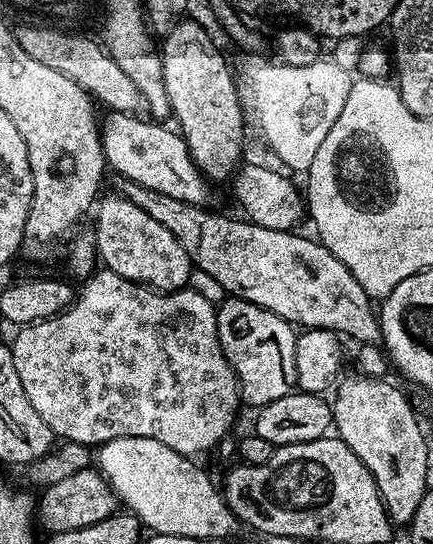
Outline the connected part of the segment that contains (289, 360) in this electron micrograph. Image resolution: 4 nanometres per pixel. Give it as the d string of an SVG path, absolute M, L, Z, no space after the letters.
M228 298L224 305L219 305L216 308L216 337L220 339L220 345L224 351L224 357L230 362L230 366L236 372L236 382L238 385L238 396L241 401L244 400L253 406L262 404L269 404L278 398L286 398L286 394L290 394L296 388L296 367L294 366L294 346L296 345L296 337L298 335L297 329L289 324L287 320L283 320L281 316L276 316L270 310L260 308L256 304L251 304L249 300L238 300L235 298Z

